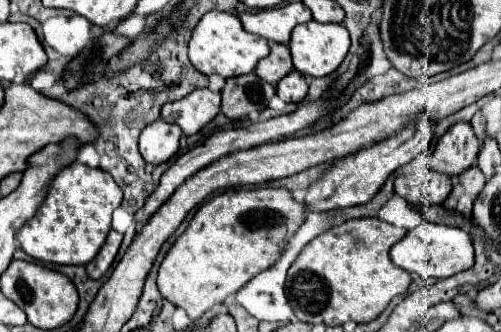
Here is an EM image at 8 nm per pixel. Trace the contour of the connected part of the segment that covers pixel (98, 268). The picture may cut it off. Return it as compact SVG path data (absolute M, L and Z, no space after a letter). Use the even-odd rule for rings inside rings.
M111 230L111 232L107 234L107 240L105 240L105 244L101 246L99 254L87 264L87 274L89 274L91 278L97 280L97 278L101 278L101 276L111 268L115 256L117 256L117 252L119 252L121 240L123 240L123 234L117 232L117 230Z

